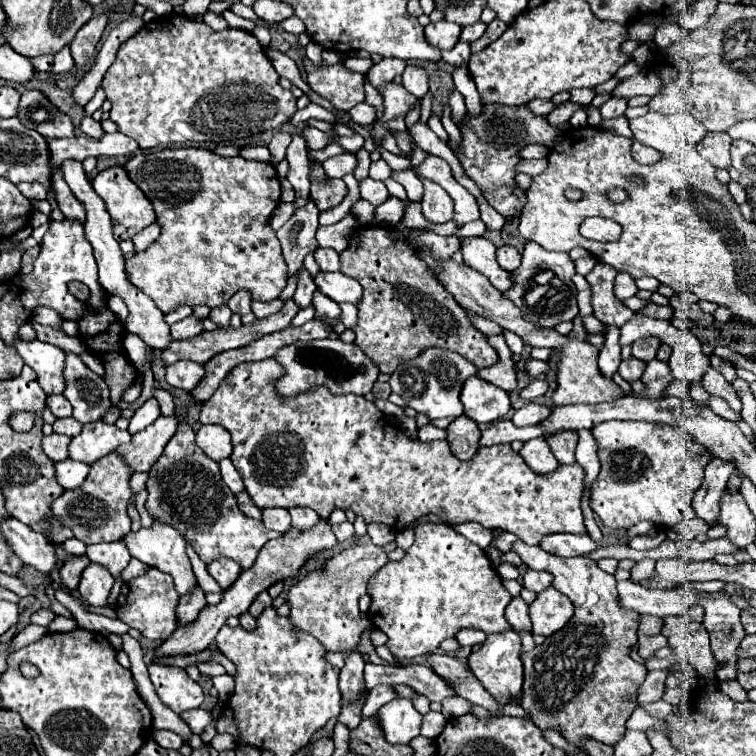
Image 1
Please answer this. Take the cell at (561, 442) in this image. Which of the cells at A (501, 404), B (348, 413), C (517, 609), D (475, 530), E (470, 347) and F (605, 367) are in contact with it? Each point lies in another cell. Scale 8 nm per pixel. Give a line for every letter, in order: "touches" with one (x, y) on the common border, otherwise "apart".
A: apart
B: touches (567, 465)
C: apart
D: apart
E: apart
F: apart

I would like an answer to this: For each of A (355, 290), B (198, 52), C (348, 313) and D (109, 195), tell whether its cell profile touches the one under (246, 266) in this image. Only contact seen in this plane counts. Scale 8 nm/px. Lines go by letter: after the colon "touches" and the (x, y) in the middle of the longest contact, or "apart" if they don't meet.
A: apart
B: touches (163, 147)
C: apart
D: touches (143, 191)

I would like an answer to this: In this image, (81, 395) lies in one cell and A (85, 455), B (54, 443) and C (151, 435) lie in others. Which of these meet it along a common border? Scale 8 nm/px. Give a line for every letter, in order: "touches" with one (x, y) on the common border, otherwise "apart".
A: touches (92, 421)
B: apart
C: apart

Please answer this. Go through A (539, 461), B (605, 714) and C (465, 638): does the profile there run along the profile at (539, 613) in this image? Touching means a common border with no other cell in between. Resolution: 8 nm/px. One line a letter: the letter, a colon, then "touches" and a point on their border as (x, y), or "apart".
A: apart
B: touches (570, 602)
C: apart

